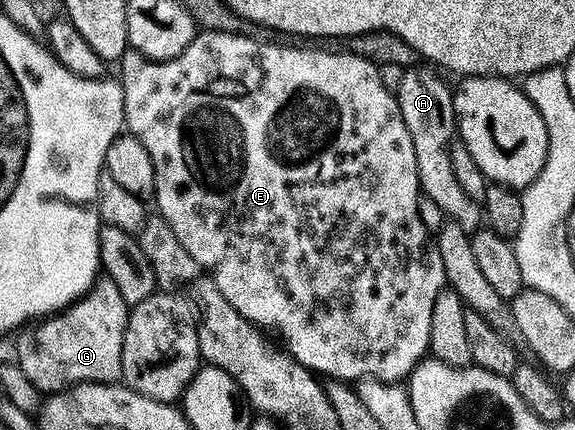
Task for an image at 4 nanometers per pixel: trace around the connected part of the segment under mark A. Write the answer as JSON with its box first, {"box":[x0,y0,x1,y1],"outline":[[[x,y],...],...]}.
{"box":[395,64,485,234],"outline":[[[418,64],[412,69],[404,68],[401,87],[396,91],[395,98],[401,107],[401,119],[405,119],[405,127],[409,127],[409,139],[413,139],[419,188],[422,196],[437,203],[448,222],[457,223],[468,234],[472,234],[484,224],[485,214],[479,203],[465,195],[453,175],[450,149],[457,137],[453,89],[438,77],[440,74],[430,64]]]}

